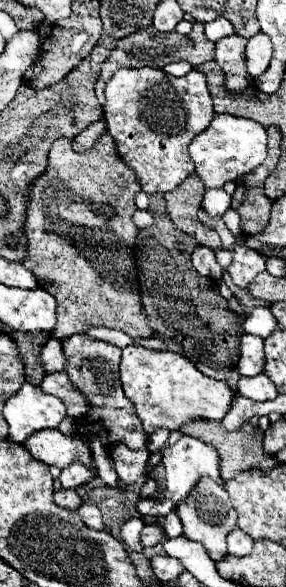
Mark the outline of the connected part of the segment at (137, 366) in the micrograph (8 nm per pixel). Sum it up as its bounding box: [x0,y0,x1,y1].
[120,346,234,434]

